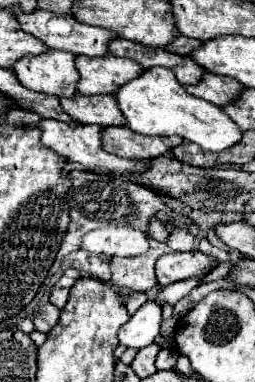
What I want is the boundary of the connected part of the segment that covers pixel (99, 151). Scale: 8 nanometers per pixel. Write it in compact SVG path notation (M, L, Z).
M39 120L37 124L31 124L35 128L39 128L41 134L41 142L55 150L59 156L67 158L69 162L77 162L83 166L83 170L91 170L91 172L111 172L111 174L125 174L125 172L139 172L145 168L143 160L125 160L119 156L111 156L103 150L101 146L101 126L95 124L65 124L59 120Z

